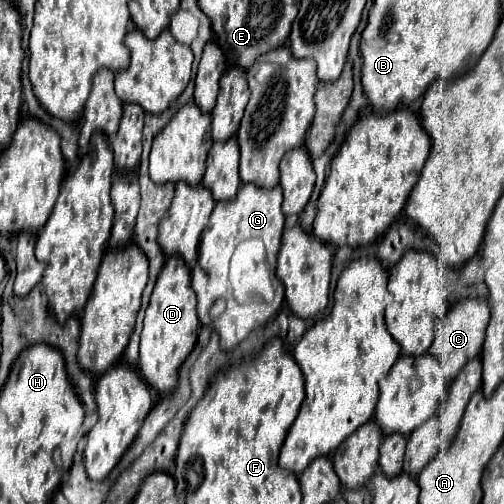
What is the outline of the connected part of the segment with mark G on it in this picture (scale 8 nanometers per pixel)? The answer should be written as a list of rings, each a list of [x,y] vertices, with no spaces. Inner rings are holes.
[[[241,185],[237,197],[231,203],[217,203],[209,217],[197,257],[205,275],[191,269],[191,287],[197,293],[199,321],[217,331],[223,351],[235,349],[253,329],[273,319],[285,301],[283,283],[275,275],[277,253],[285,229],[281,203],[283,189],[279,185],[273,189]],[[221,297],[227,303],[225,311],[219,317],[211,317],[209,311]]]

